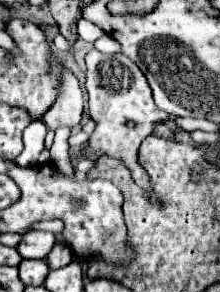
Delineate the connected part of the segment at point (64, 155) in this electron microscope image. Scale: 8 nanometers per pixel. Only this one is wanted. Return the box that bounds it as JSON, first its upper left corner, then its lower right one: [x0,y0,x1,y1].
[50,126,74,176]

